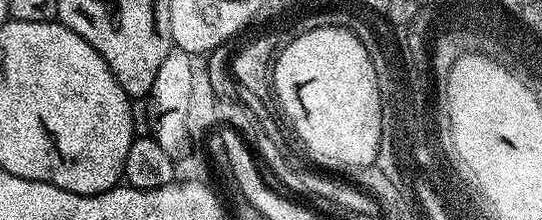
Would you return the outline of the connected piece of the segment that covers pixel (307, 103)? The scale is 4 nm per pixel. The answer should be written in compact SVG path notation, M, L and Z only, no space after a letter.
M322 24L317 30L295 35L291 44L285 50L280 51L276 59L278 60L278 68L273 69L271 89L275 90L278 96L280 109L290 120L295 121L298 128L298 138L306 151L307 157L309 154L317 162L315 163L317 167L329 166L332 170L360 170L363 166L366 166L365 168L371 167L379 156L379 142L382 136L382 108L380 107L378 80L374 76L374 64L371 62L366 48L363 47L362 40L352 34L350 29Z

